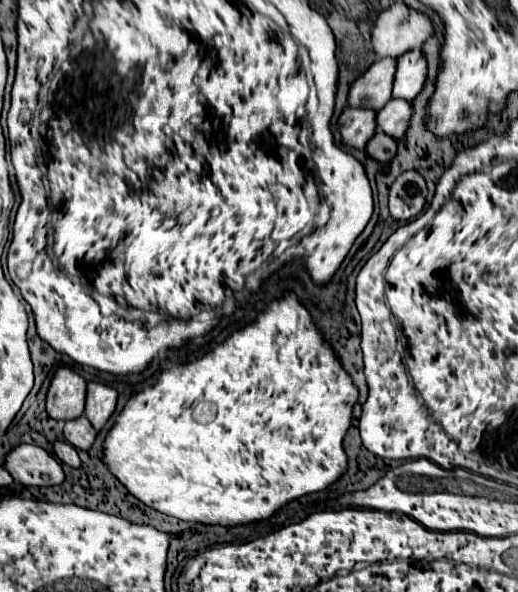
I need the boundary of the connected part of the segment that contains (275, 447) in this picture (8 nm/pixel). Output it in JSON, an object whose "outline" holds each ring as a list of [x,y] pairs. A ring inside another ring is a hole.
{"outline":[[[287,294],[279,302],[273,302],[253,324],[235,332],[229,340],[215,346],[203,358],[189,362],[189,364],[171,362],[169,366],[165,366],[157,384],[149,390],[135,394],[127,402],[123,412],[115,418],[115,424],[105,438],[105,462],[109,464],[111,472],[119,478],[119,482],[123,482],[123,486],[133,496],[137,496],[143,504],[147,504],[167,516],[175,516],[175,518],[187,520],[187,522],[201,522],[201,524],[221,524],[221,526],[247,524],[247,522],[269,518],[289,500],[295,500],[295,498],[311,494],[311,492],[325,490],[331,482],[335,482],[345,472],[347,456],[345,456],[345,450],[341,444],[343,444],[343,436],[351,424],[351,410],[353,410],[355,402],[357,402],[357,388],[353,386],[353,380],[349,378],[349,374],[345,374],[345,370],[339,364],[339,360],[335,358],[333,350],[323,342],[307,308],[297,300],[295,294]]]}

